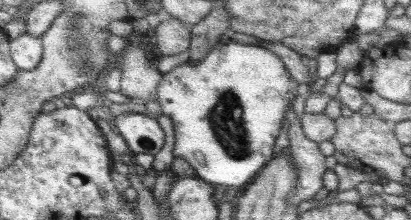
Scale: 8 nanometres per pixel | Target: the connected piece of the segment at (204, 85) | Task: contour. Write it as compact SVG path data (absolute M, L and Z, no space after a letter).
M235 41L217 43L199 62L188 61L165 73L158 94L175 130L172 155L185 159L198 178L217 187L245 185L271 159L285 103L295 95L289 76L276 52Z

